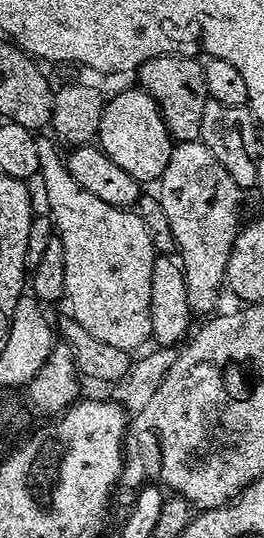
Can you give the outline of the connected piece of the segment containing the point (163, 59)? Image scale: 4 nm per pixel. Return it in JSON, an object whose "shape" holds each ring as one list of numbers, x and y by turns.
{"shape":[[155,56,138,69,139,87,143,88,160,108,160,117,168,127,173,141,199,141,202,106,206,99,204,70,201,61,187,56]]}

